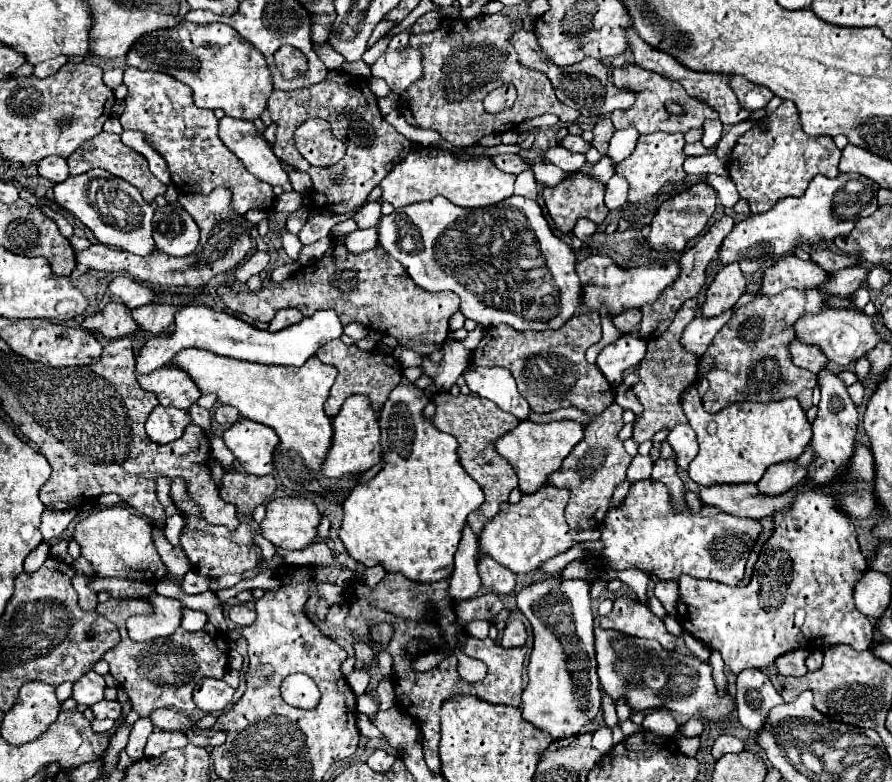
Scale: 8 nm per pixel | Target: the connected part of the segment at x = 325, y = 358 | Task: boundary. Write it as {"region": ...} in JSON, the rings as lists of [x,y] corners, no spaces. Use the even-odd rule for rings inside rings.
{"region":[[[333,339],[329,343],[325,343],[319,351],[317,351],[319,361],[323,363],[331,363],[333,367],[337,367],[337,379],[331,387],[331,395],[325,401],[325,413],[329,417],[335,417],[339,413],[341,403],[351,397],[351,395],[365,395],[371,401],[371,409],[379,411],[383,407],[383,403],[387,401],[387,395],[391,393],[391,389],[397,387],[397,383],[401,381],[401,363],[391,357],[391,355],[381,355],[379,351],[361,351],[355,345],[345,345],[341,339]]]}

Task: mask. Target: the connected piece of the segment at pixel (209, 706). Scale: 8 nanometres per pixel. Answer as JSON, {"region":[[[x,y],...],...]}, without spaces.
{"region":[[[205,677],[195,685],[193,701],[205,713],[219,713],[231,703],[233,693],[235,691],[225,681],[213,679],[213,677]]]}

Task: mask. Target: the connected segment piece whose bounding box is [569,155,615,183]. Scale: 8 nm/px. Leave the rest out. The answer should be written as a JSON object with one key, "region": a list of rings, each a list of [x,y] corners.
{"region":[[[603,155],[597,163],[593,163],[593,165],[585,163],[579,171],[573,171],[569,175],[575,175],[575,173],[585,173],[585,175],[589,175],[591,179],[595,179],[599,183],[607,183],[613,177],[613,173],[615,173],[615,165],[613,165],[613,159],[611,157]]]}

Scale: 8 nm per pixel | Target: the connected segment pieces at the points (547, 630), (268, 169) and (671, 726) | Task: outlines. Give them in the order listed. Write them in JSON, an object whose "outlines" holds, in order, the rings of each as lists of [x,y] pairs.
{"outlines":[[[[547,577],[517,593],[517,607],[529,619],[533,627],[533,651],[529,655],[529,683],[523,689],[523,719],[537,729],[549,733],[553,739],[567,739],[579,733],[579,729],[593,721],[601,711],[601,687],[597,679],[597,663],[593,651],[593,613],[589,599],[589,583],[585,579],[561,581],[561,577]]],[[[225,115],[219,121],[219,137],[257,179],[273,187],[279,185],[283,193],[293,191],[289,175],[283,171],[271,147],[257,135],[255,125],[251,121]]],[[[653,711],[645,717],[643,729],[661,737],[671,737],[677,731],[677,723],[669,711]]]]}

